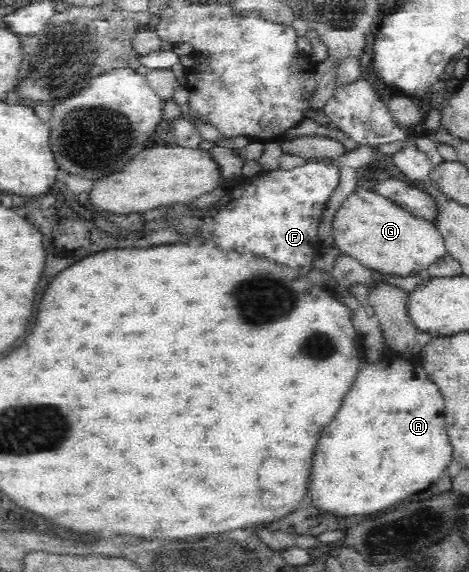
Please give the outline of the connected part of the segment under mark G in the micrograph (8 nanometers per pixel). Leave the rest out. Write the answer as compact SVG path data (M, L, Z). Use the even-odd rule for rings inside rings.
M357 187L346 197L332 221L332 235L334 241L331 245L338 249L339 255L346 255L359 261L364 267L373 268L380 273L399 275L400 277L423 274L424 270L434 263L440 255L446 253L441 233L432 224L412 216L404 208L396 205L391 199L380 195L377 191Z

